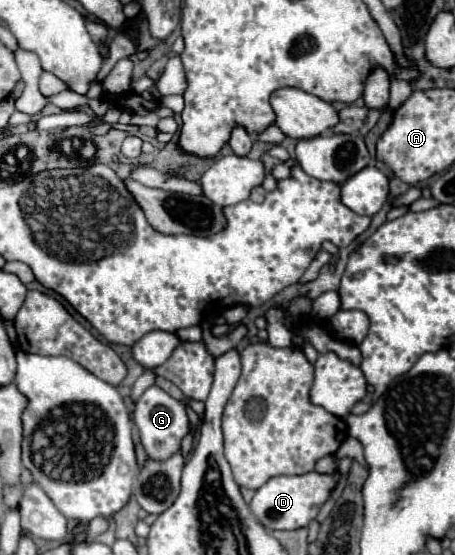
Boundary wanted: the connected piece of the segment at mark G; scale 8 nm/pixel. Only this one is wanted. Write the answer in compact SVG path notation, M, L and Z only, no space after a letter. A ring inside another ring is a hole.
M153 385L149 387L135 403L135 413L133 413L133 421L139 429L141 435L141 443L147 451L147 455L155 461L165 461L171 455L175 455L179 451L181 439L189 433L189 419L185 413L183 403L179 403L177 399L173 399L171 395L167 395L161 387Z

